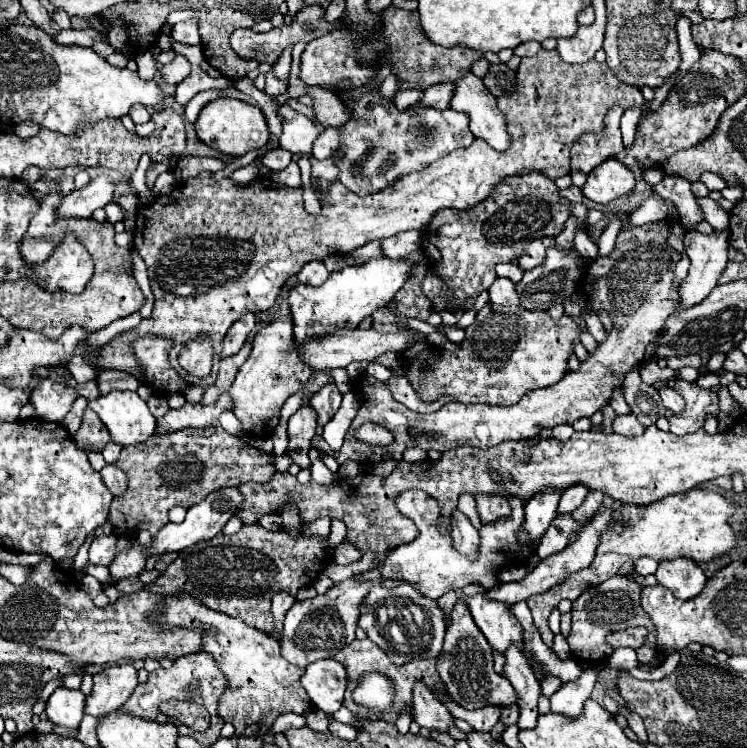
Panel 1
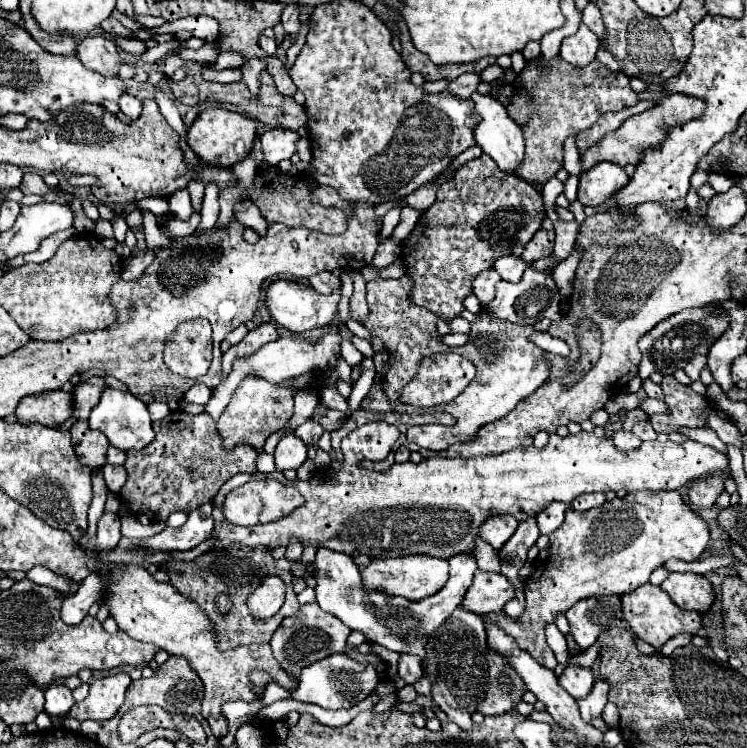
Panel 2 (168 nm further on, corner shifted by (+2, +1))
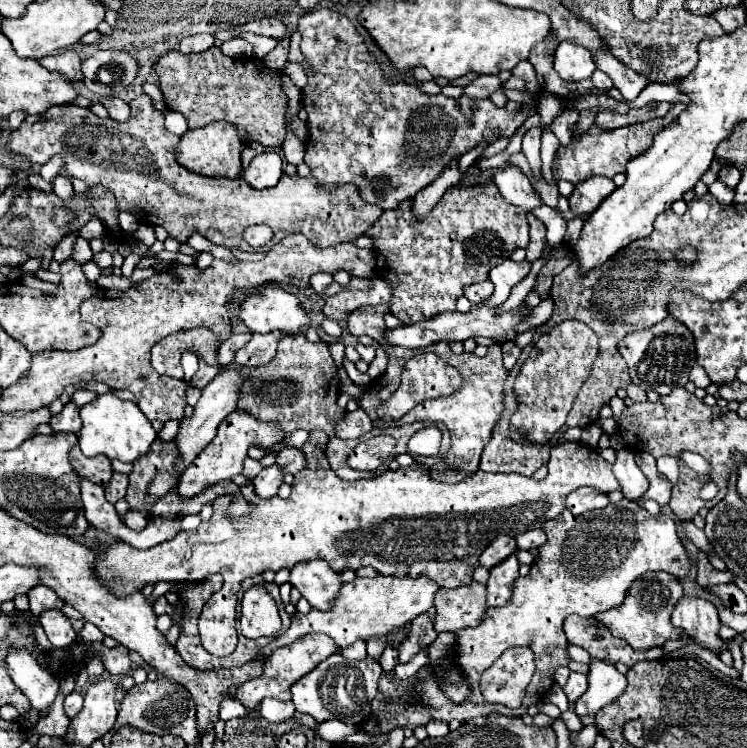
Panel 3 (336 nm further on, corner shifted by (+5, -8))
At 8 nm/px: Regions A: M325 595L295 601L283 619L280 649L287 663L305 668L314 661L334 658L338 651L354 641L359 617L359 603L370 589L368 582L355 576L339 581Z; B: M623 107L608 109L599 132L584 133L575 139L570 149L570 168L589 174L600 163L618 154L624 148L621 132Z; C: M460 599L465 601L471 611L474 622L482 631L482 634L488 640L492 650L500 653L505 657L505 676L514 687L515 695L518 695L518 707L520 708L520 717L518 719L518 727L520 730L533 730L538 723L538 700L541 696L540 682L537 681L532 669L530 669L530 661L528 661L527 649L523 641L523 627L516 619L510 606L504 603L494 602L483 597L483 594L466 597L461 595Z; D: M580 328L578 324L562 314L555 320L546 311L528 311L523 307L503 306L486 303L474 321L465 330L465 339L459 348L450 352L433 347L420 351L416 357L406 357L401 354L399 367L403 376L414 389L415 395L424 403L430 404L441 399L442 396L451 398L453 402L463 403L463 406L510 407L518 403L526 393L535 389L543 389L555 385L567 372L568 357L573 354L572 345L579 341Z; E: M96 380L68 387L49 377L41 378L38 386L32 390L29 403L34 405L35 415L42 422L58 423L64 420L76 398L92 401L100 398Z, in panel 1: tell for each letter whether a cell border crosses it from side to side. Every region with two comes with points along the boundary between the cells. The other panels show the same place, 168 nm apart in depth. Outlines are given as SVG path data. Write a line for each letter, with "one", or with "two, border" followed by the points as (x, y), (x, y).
A: one
B: one
C: two, border (504, 655), (514, 645), (525, 657)
D: one
E: one

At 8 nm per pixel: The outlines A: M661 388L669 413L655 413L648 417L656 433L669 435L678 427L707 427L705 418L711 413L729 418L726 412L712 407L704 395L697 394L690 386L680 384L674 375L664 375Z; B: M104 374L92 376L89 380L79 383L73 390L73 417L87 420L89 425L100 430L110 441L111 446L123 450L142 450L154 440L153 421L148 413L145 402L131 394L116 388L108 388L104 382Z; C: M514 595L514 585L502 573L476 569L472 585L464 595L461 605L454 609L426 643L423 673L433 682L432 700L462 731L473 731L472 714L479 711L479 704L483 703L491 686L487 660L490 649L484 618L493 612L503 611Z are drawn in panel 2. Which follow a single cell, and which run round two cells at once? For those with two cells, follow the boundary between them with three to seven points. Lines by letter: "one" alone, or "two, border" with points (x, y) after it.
A: one
B: two, border (106, 386), (97, 402), (91, 408), (87, 417), (88, 420)
C: two, border (461, 606), (474, 613), (478, 613), (483, 618)

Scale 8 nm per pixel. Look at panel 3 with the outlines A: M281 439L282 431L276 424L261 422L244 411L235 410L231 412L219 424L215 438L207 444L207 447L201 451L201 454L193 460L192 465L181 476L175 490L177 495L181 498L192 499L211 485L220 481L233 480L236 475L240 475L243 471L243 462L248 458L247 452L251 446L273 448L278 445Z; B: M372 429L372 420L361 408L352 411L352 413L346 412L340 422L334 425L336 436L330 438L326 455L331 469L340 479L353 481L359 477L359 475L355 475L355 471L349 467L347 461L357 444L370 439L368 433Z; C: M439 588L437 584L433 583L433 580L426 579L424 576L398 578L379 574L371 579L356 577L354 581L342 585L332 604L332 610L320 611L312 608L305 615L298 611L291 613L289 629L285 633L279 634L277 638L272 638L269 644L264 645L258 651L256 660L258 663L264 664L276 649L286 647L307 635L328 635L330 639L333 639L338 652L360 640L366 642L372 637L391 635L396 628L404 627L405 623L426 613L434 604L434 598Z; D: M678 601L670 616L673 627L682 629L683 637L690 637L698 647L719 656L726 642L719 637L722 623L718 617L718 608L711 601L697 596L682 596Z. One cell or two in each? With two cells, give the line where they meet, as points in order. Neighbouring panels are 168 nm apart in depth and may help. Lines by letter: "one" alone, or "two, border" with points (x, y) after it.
A: one
B: two, border (367, 435), (364, 434), (353, 439), (341, 439), (335, 436)
C: one
D: one

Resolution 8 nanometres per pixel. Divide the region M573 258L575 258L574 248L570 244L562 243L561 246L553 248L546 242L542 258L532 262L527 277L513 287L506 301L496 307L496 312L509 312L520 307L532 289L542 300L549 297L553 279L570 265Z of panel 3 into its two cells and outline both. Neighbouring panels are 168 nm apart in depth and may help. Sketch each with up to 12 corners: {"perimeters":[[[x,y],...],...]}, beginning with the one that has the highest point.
{"perimeters":[[[546,242],[533,291],[543,300],[550,296],[553,279],[573,261],[568,243]],[[545,258],[532,262],[527,277],[513,287],[497,313],[509,312],[524,304],[535,286]]]}

